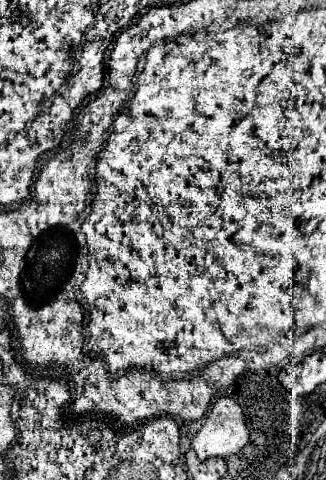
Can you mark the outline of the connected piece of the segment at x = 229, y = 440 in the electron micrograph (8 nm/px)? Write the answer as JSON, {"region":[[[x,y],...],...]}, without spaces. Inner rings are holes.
{"region":[[[221,396],[207,414],[201,430],[193,436],[193,450],[201,460],[213,456],[227,458],[237,454],[247,442],[249,430],[243,420],[241,406],[233,398]]]}

